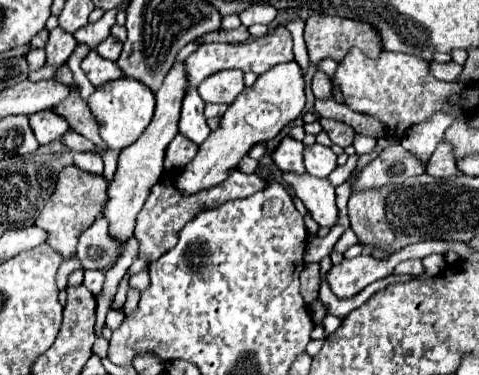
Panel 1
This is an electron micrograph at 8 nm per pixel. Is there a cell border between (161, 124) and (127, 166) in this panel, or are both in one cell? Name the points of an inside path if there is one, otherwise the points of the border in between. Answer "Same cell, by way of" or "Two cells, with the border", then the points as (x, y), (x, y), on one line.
Same cell, by way of (146, 146)

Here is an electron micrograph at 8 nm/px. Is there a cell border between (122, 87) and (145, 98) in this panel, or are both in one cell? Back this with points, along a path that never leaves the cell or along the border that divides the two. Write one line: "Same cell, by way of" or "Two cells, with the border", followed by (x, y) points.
Same cell, by way of (135, 89)

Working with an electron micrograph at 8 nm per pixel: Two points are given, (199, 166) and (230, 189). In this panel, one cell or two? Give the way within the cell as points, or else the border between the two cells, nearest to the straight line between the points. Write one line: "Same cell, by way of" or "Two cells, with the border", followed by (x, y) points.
Two cells, with the border (191, 195), (192, 193), (215, 187), (217, 184), (222, 184), (223, 180), (227, 179), (231, 168), (238, 168)

